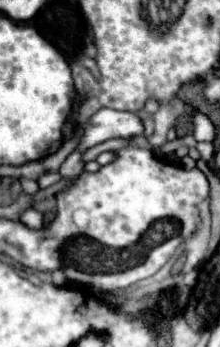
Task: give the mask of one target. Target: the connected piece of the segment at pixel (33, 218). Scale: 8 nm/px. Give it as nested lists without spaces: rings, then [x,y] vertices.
[[[26,209],[22,215],[20,215],[20,221],[24,225],[28,225],[30,229],[40,229],[43,226],[43,213],[36,211],[36,209]]]

